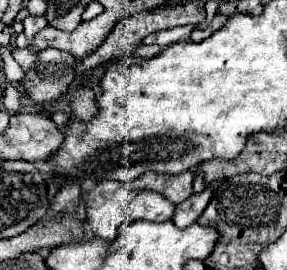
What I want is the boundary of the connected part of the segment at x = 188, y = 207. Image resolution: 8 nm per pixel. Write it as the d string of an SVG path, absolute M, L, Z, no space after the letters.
M206 186L202 192L198 194L192 194L192 198L180 202L180 206L176 206L176 212L174 212L174 224L178 228L186 228L190 224L194 224L198 220L198 216L204 212L204 208L208 206L212 198L212 190Z

